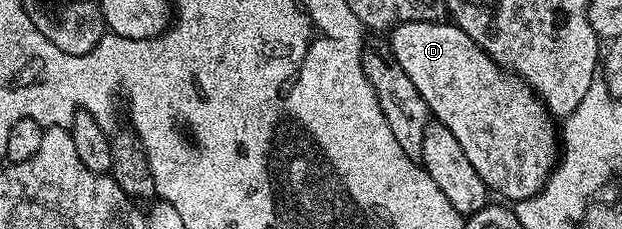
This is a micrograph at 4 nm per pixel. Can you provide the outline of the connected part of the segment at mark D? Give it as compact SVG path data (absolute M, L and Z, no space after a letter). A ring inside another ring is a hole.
M415 20L397 24L390 32L392 57L402 70L406 70L406 78L418 86L418 94L422 94L427 102L435 123L446 126L446 130L458 138L466 158L470 158L470 166L478 170L478 178L482 178L489 193L496 195L497 192L505 196L500 197L505 201L512 200L508 202L519 202L538 194L558 159L558 128L552 125L555 124L553 116L529 84L495 64L457 24L440 23L436 20Z

